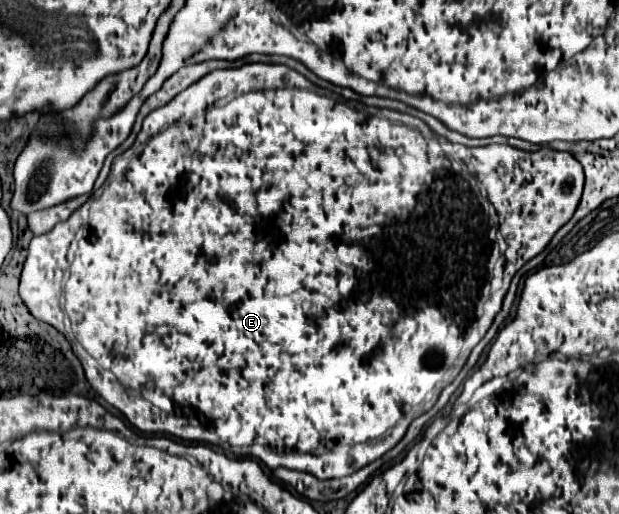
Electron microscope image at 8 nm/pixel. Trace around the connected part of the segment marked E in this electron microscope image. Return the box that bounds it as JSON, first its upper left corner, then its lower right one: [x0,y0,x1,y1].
[19,63,585,479]

